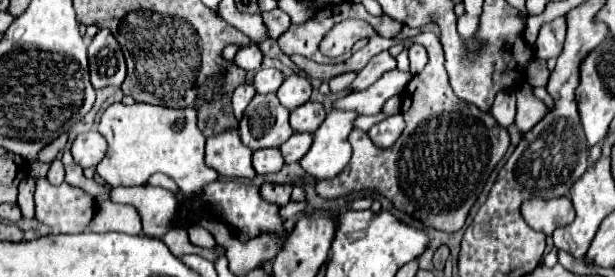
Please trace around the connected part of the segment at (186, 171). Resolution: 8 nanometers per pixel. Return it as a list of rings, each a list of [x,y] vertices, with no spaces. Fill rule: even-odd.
[[[112,104],[104,110],[98,124],[98,132],[108,142],[108,152],[104,160],[96,166],[98,174],[110,186],[140,186],[146,180],[162,172],[170,176],[184,196],[192,198],[200,194],[202,186],[218,178],[216,170],[210,170],[204,162],[206,136],[198,128],[196,110],[172,110],[152,104]]]

